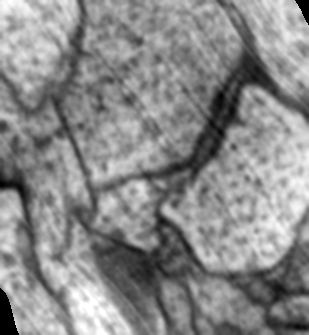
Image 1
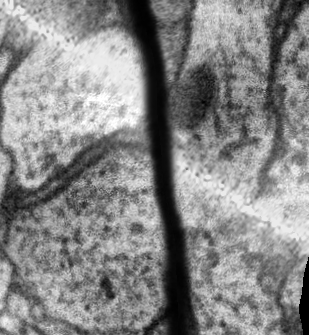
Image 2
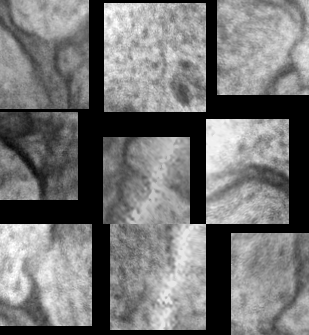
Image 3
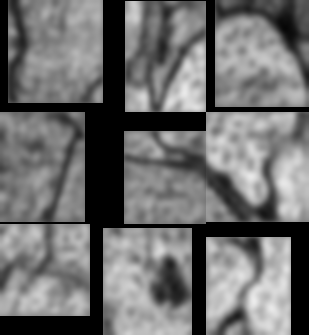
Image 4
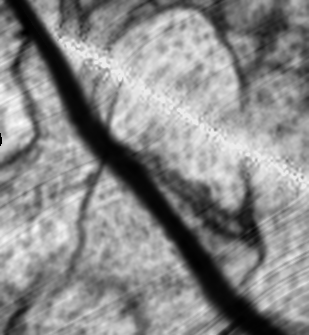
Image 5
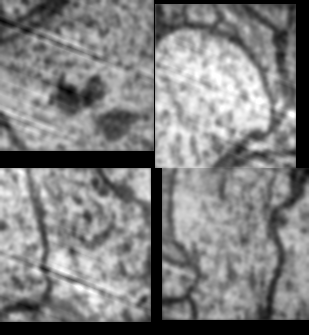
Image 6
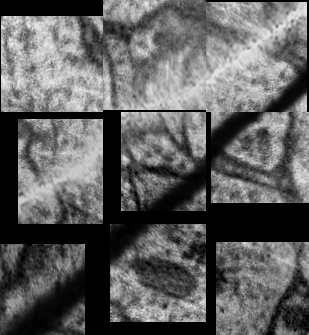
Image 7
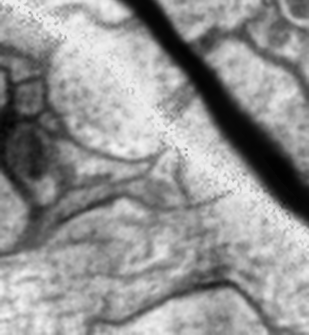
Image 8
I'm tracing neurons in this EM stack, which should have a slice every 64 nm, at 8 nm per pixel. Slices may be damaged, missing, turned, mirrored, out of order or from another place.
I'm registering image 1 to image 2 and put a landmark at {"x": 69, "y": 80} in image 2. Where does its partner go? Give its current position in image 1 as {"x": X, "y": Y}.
{"x": 264, "y": 198}

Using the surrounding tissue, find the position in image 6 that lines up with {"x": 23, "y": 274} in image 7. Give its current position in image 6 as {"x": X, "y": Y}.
{"x": 119, "y": 196}

